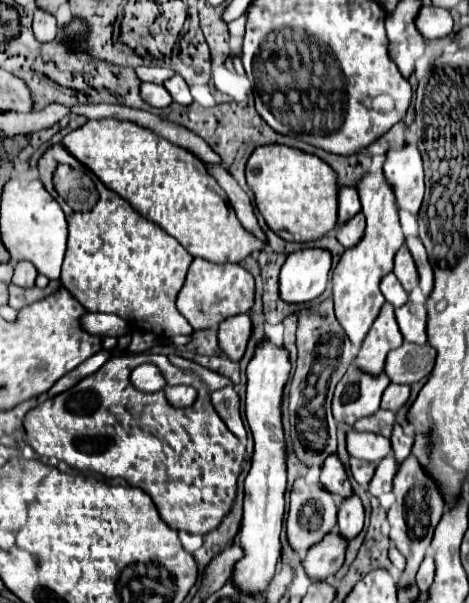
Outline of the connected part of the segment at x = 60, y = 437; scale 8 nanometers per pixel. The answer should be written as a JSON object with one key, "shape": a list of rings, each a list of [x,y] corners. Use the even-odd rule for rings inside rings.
{"shape":[[[140,353],[130,357],[112,357],[96,373],[82,379],[72,389],[46,399],[36,409],[30,409],[24,417],[26,441],[40,457],[56,457],[58,461],[68,463],[72,469],[92,469],[100,475],[122,477],[132,487],[144,489],[154,505],[158,507],[160,517],[176,531],[200,533],[206,535],[214,531],[222,519],[230,513],[236,499],[236,481],[242,471],[246,447],[224,429],[218,413],[208,401],[208,387],[198,385],[192,375],[174,367],[166,355]],[[142,363],[152,363],[160,369],[166,383],[172,385],[194,385],[198,391],[196,401],[190,407],[172,407],[164,391],[144,393],[130,383],[130,373]]]}

